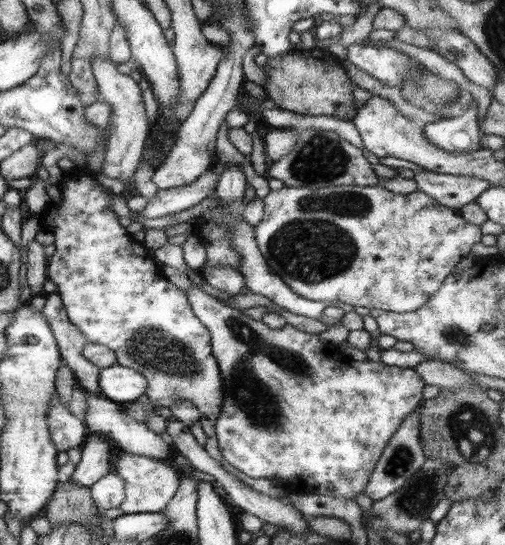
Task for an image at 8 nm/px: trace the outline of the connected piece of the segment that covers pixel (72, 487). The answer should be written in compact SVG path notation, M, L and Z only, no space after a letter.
M62 478L54 494L45 504L44 514L52 527L78 523L99 529L98 506L91 497L91 486L82 486L70 478Z

